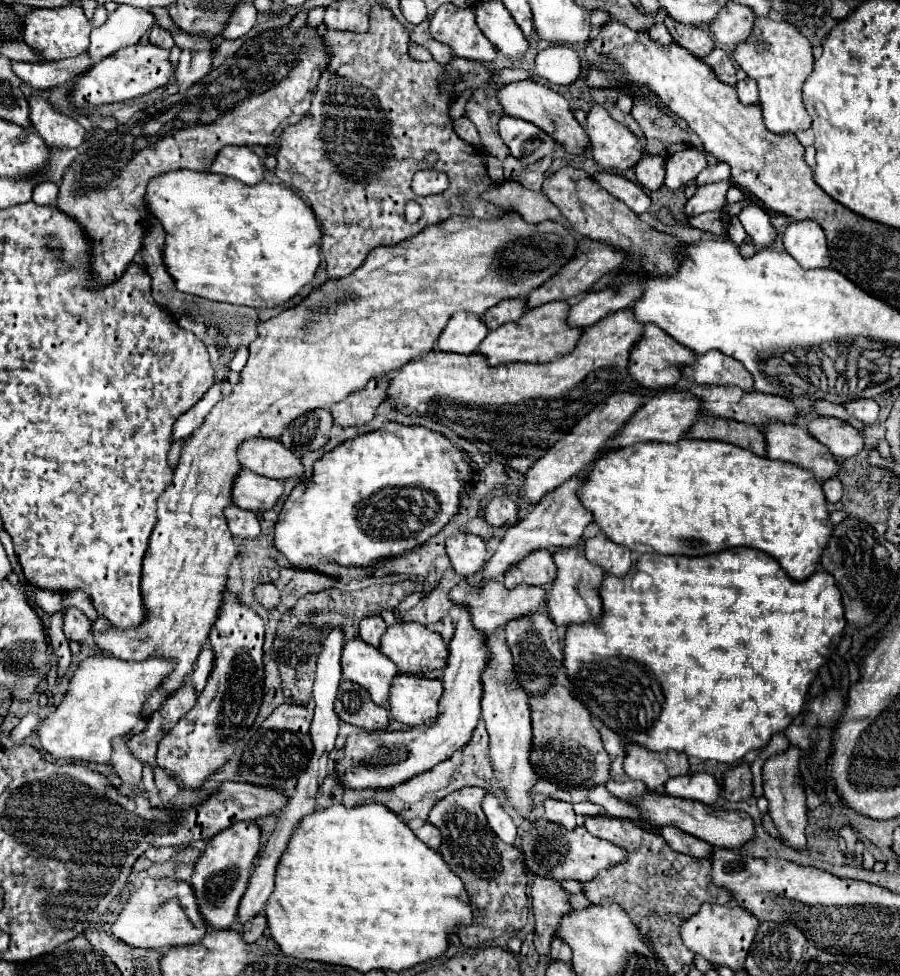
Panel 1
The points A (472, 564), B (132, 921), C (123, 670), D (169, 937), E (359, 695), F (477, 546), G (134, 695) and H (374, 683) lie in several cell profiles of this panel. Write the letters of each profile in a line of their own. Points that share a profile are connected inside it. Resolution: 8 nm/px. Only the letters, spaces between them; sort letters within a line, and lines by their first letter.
A F
B D
C G
E
H

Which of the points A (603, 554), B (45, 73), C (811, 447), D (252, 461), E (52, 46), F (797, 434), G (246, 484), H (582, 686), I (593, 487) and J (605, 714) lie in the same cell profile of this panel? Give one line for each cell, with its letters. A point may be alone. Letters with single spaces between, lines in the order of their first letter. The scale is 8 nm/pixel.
A
B
C F
D
E
G
H J
I

